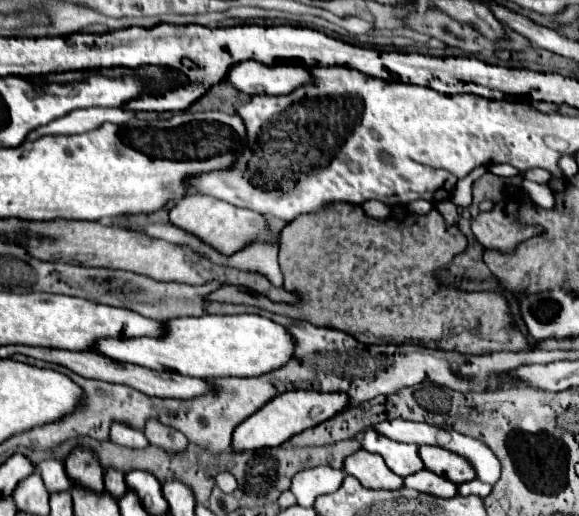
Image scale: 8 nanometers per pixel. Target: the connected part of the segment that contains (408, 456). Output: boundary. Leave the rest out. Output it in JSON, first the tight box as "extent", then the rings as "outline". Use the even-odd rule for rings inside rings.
{"extent":[362,428,424,478],"outline":[[[368,428],[364,432],[364,436],[362,436],[362,448],[368,450],[368,452],[380,454],[384,458],[386,466],[394,474],[398,474],[402,478],[406,478],[410,474],[416,474],[418,470],[424,468],[416,444],[394,442],[394,440],[378,434],[374,428]]]}

